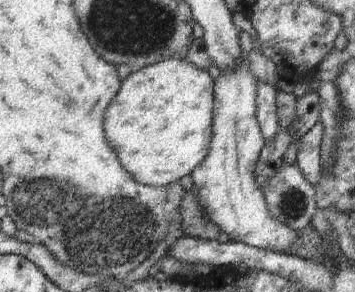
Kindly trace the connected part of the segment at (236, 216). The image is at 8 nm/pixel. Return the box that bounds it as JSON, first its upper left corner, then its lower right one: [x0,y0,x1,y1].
[190,56,299,254]

